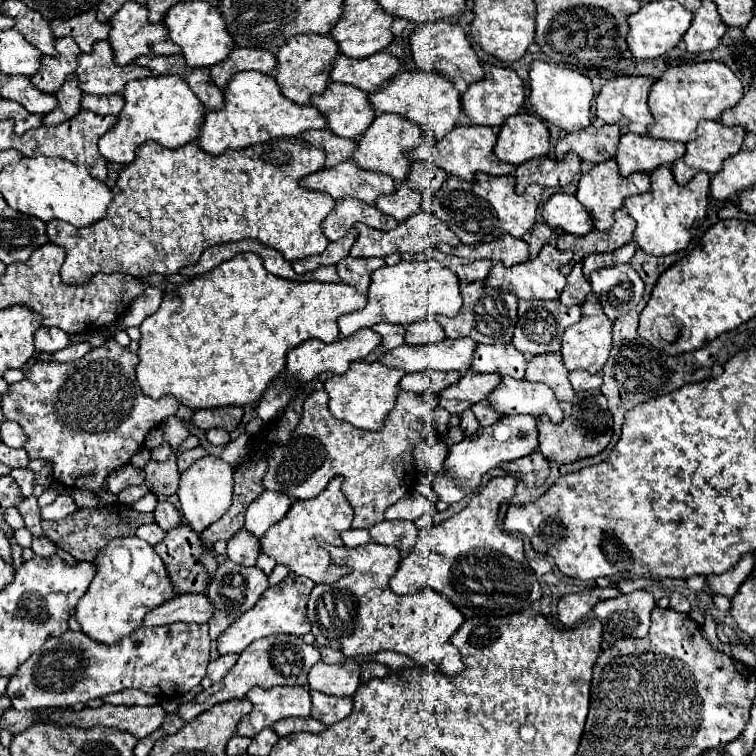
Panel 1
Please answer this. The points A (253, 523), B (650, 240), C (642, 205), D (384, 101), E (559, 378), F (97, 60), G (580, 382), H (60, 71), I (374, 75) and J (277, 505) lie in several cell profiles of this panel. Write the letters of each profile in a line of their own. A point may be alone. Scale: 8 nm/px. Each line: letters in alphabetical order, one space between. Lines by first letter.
A J
B C
D
E
F
G
H
I

